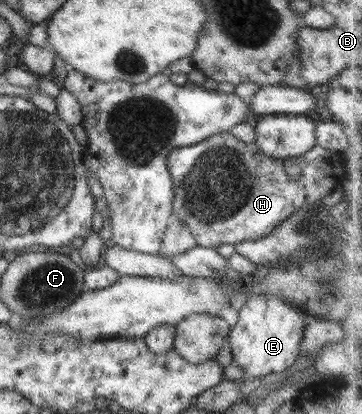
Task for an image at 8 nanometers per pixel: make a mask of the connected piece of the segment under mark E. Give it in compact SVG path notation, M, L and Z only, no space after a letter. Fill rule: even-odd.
M262 293L246 295L246 301L238 311L237 322L229 329L226 340L233 364L243 370L244 379L261 379L265 374L285 372L296 361L304 316L302 308L287 304L276 296Z

